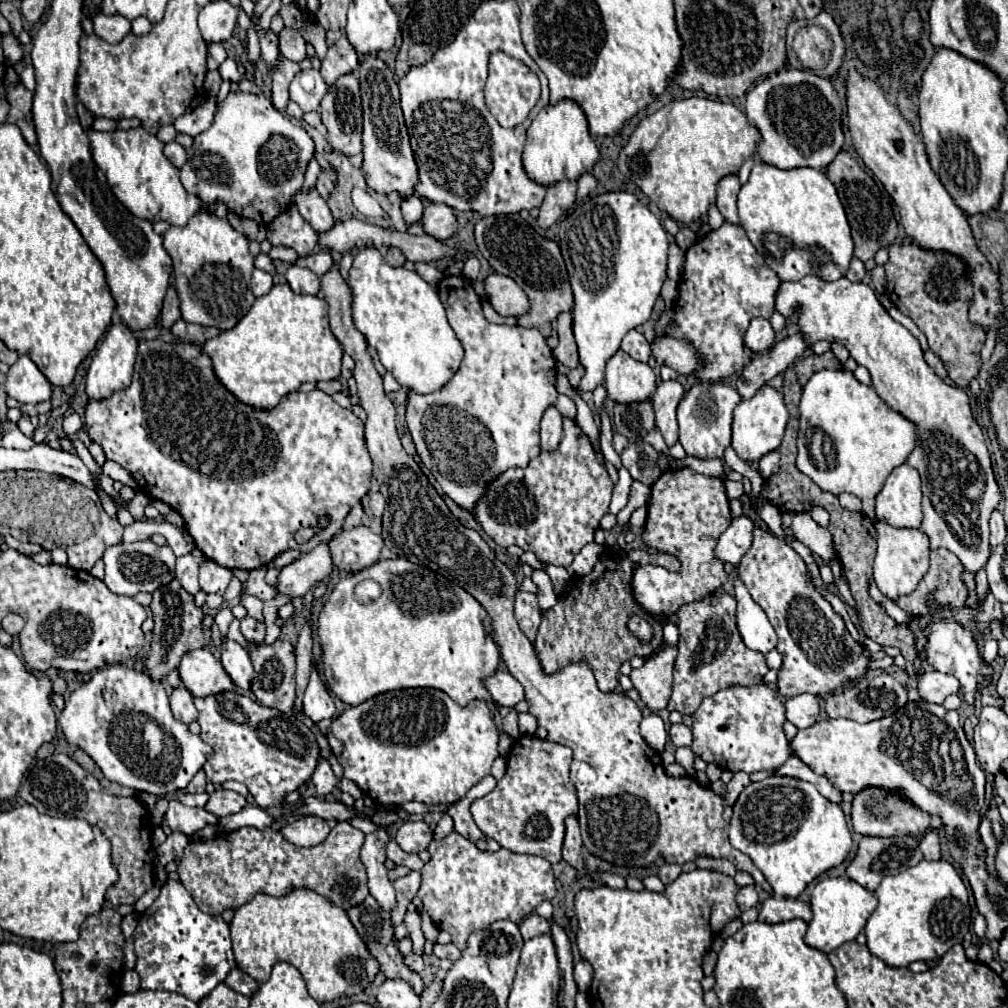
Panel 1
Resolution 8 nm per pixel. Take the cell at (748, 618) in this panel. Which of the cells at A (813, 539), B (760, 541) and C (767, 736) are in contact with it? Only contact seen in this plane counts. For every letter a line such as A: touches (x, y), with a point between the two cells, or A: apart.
A: apart
B: touches (759, 606)
C: apart

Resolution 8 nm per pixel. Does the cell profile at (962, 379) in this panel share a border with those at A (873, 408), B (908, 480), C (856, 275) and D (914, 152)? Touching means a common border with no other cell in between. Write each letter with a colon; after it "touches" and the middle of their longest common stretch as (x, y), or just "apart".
A: apart
B: apart
C: apart
D: touches (968, 276)

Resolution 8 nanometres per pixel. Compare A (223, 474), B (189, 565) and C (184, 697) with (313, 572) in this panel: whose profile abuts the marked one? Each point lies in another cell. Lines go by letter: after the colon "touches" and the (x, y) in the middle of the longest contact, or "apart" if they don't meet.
A: touches (315, 546)
B: apart
C: apart

